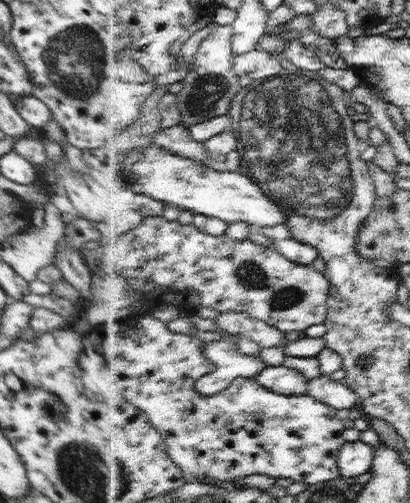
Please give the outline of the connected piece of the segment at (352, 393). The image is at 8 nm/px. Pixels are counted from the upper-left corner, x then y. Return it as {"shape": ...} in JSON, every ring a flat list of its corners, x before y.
{"shape":[[324,374,311,381,308,394,340,410,354,408,356,402,360,400,359,394,344,381,332,380,330,375]]}

